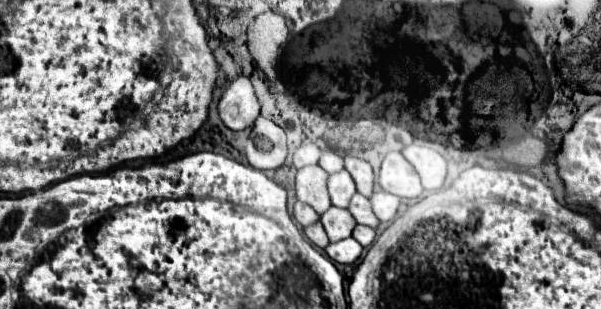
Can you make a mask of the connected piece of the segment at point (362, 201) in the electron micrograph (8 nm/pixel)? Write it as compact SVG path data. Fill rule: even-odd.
M359 192L351 198L351 202L349 202L349 212L355 216L355 220L357 220L359 224L367 224L367 226L371 226L371 228L377 228L377 226L379 226L379 220L377 220L377 216L375 216L373 210L371 210L369 200L367 200L363 194L359 194Z

